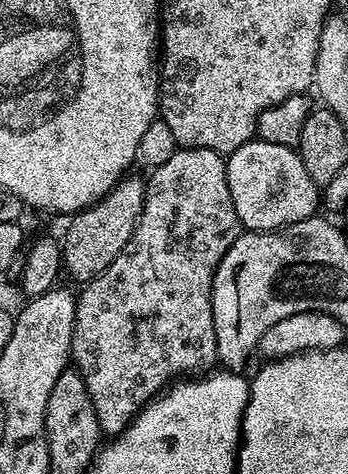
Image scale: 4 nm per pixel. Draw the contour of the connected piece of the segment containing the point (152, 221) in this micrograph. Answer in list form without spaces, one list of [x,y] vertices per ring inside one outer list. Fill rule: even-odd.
[[[176,148],[173,159],[154,166],[150,170],[151,178],[146,178],[147,197],[143,201],[143,216],[135,227],[135,233],[125,243],[121,255],[109,263],[109,267],[101,276],[78,290],[75,303],[75,334],[71,340],[71,361],[74,368],[83,377],[85,387],[88,389],[89,399],[96,411],[100,430],[107,435],[118,435],[131,424],[136,413],[148,401],[159,396],[176,379],[186,378],[188,375],[199,375],[210,370],[216,364],[219,352],[215,342],[215,328],[213,327],[213,311],[211,310],[211,284],[215,278],[215,269],[221,263],[225,251],[237,240],[241,232],[239,216],[233,207],[233,195],[229,195],[227,182],[227,163],[224,154],[214,153],[212,149],[184,149]]]

